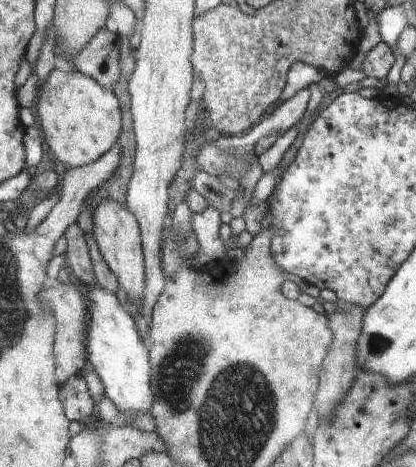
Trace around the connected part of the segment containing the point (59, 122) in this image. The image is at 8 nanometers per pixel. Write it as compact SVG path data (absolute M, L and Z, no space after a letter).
M58 63L40 89L38 96L40 98L38 115L51 152L53 156L69 167L80 168L95 163L118 143L122 131L122 108L119 96L99 83L98 79L92 78L81 70L75 70L63 63Z

